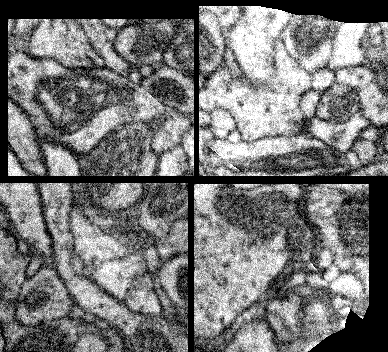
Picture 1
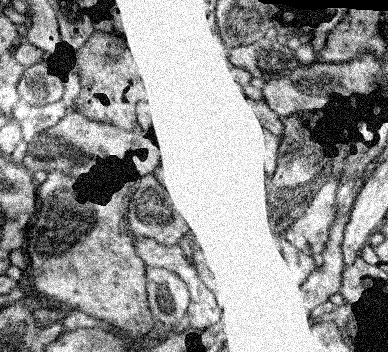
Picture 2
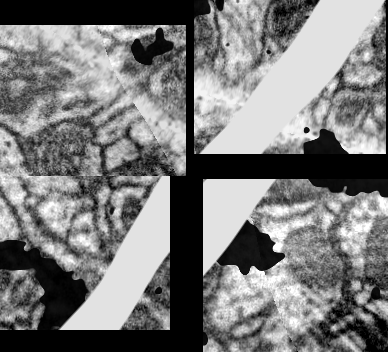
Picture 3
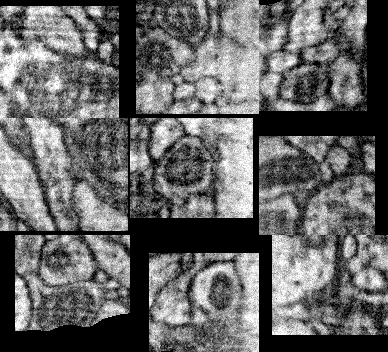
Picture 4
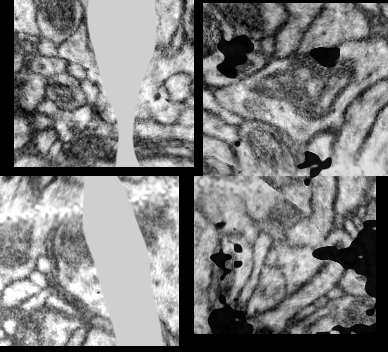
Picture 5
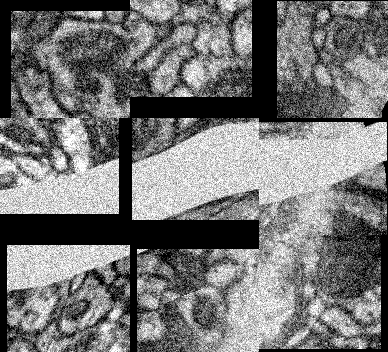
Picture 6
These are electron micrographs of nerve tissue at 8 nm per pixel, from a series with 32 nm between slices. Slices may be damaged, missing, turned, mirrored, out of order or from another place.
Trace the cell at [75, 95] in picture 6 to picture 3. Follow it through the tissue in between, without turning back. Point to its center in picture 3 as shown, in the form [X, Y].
[41, 93]

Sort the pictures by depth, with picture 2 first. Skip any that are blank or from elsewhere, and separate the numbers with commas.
2, 4, 1, 5, 3, 6

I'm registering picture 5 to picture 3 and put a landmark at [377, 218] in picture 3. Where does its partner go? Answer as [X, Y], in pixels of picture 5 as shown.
[0, 192]

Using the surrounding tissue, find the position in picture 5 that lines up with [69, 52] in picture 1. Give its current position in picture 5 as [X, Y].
[322, 38]

